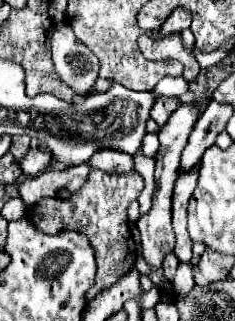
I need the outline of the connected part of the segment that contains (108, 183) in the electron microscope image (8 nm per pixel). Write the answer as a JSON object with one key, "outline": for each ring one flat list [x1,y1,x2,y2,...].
{"outline":[[93,170,87,176,87,182,71,194,67,200,63,198,43,198,35,206,31,206,27,220,43,234,59,234,63,230,75,230,85,234,91,240,91,248,97,262,95,284,87,290,87,300,91,300,97,292,113,286,125,272,135,266,135,242,129,232,127,222,127,206,139,198,143,190,143,178,131,170,127,174,107,174,101,170]]}

